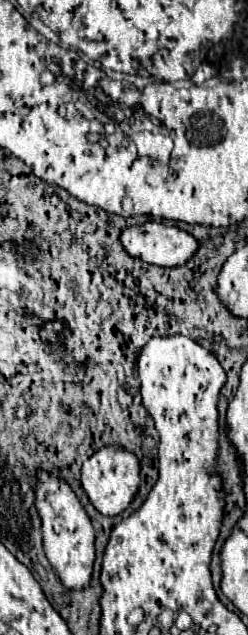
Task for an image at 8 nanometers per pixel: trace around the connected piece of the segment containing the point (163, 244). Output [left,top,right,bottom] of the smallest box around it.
[121,222,197,266]

